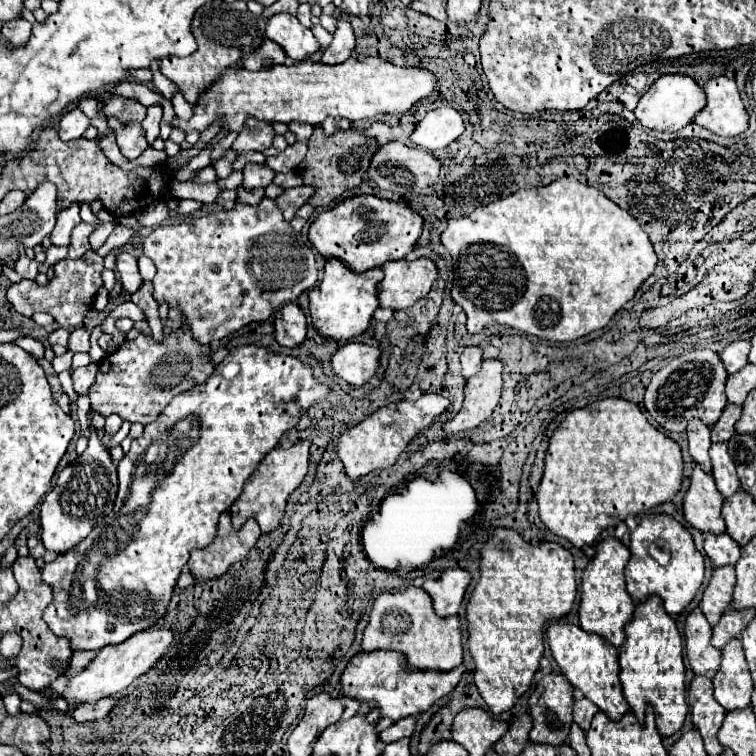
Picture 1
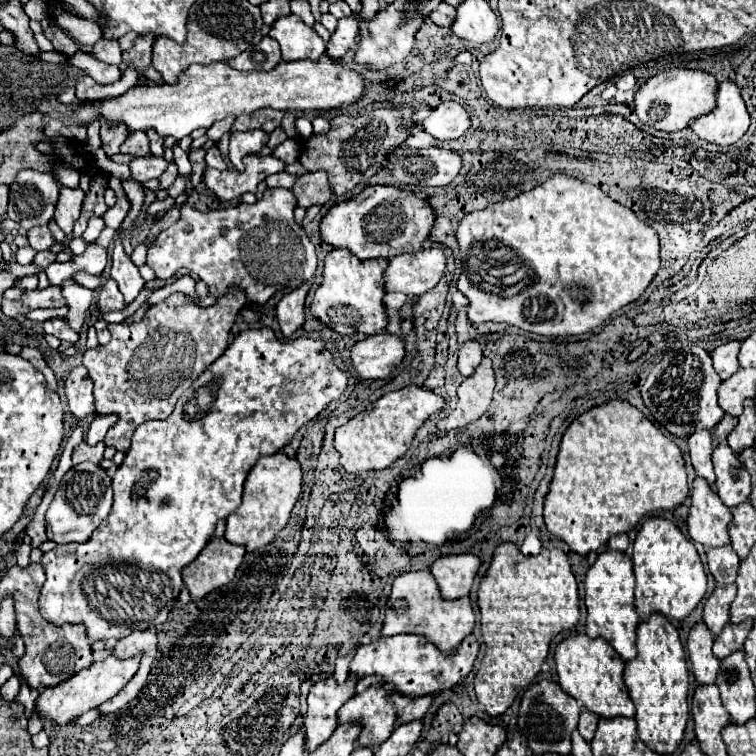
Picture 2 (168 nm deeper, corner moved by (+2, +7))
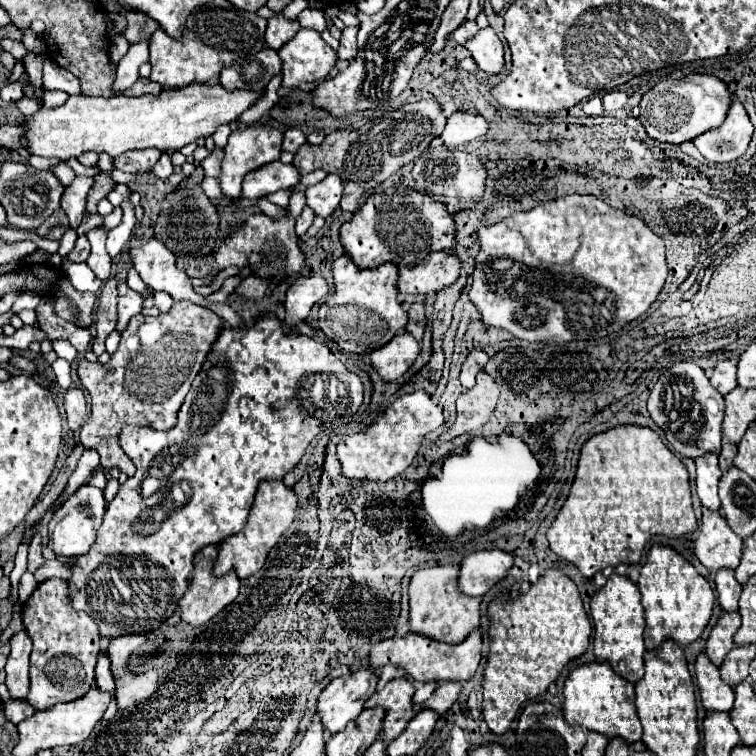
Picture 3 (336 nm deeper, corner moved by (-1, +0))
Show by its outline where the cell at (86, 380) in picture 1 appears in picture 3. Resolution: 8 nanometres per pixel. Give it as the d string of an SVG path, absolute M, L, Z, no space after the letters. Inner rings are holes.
M69 388L65 394L65 412L67 412L67 424L71 430L77 430L85 424L87 418L87 400L85 392L81 388Z

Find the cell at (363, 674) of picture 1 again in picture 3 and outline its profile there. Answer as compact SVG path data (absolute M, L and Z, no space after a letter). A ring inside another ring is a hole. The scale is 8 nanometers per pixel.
M473 630L461 644L447 646L443 642L431 640L421 634L405 634L401 638L389 638L373 646L369 652L369 666L381 668L387 664L393 664L401 670L405 670L407 678L417 682L465 682L469 680L481 660L481 632Z

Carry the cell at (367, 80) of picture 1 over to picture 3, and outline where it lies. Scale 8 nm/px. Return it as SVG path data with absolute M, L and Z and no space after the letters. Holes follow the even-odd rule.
M191 82L185 88L161 90L161 94L145 94L137 98L123 94L115 98L69 96L61 108L41 108L35 116L21 118L21 124L27 128L23 134L29 140L31 154L67 160L93 150L117 158L127 150L141 148L157 148L163 152L181 150L201 136L211 136L217 126L231 124L263 96L265 90L225 90L221 84L207 82Z

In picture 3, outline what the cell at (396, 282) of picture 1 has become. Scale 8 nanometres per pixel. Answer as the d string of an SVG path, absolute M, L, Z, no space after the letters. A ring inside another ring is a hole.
M433 252L415 266L399 266L397 288L403 294L439 292L459 278L461 262L451 252Z

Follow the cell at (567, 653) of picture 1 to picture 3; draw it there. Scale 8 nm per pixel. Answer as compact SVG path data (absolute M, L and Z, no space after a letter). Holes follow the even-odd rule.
M589 662L573 668L565 680L563 688L565 696L565 720L569 724L579 724L585 730L595 730L605 734L607 738L621 736L627 742L641 740L641 722L635 712L635 686L625 682L619 674L613 672L609 662Z

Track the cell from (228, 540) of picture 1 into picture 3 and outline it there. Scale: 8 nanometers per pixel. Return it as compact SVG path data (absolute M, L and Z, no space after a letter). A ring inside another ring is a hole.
M205 546L195 556L195 568L189 576L189 588L187 588L187 592L183 594L183 598L179 602L181 618L191 626L201 626L203 622L211 620L219 610L223 610L239 594L239 578L237 578L237 574L233 574L233 570L229 570L229 574L223 574L221 578L217 578L213 574L215 558L217 558L217 546Z

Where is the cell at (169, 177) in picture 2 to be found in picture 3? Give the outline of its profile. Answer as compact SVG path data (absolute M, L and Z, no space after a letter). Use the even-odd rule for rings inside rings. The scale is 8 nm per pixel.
M133 266L129 268L127 284L129 284L129 288L133 288L135 292L139 292L139 294L143 294L143 296L147 296L147 286L145 286L145 282L141 280L141 276L137 274L137 270L133 270Z

